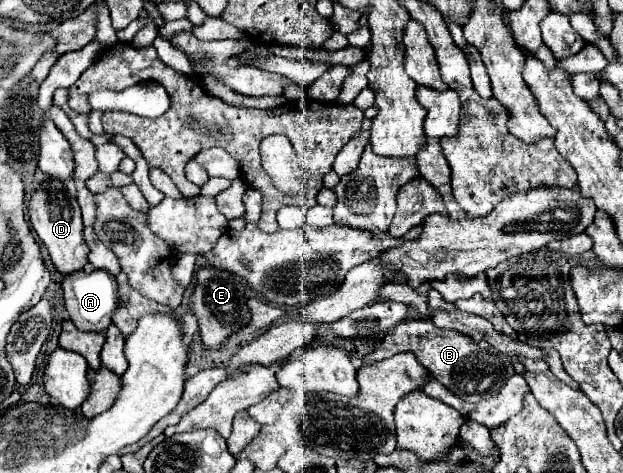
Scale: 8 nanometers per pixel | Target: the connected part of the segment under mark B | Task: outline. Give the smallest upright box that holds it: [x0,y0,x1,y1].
[360,320,514,402]

